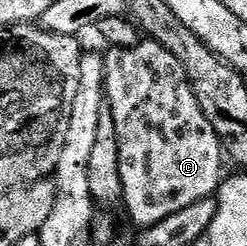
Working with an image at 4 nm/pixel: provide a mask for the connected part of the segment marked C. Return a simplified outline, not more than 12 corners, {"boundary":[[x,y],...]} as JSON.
{"boundary":[[109,48],[105,99],[137,228],[214,195],[219,134],[179,58]]}

